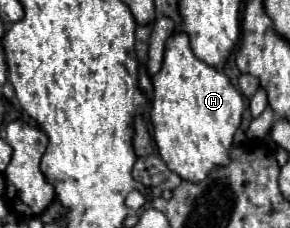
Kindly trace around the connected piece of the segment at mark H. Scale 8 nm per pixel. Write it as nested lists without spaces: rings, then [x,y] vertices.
[[[174,33],[168,37],[164,63],[162,69],[152,77],[152,85],[154,85],[154,101],[152,101],[150,119],[154,125],[154,141],[158,145],[160,157],[166,161],[170,171],[178,173],[186,181],[198,183],[206,179],[206,175],[210,175],[212,169],[226,165],[230,161],[228,151],[232,145],[232,137],[242,121],[244,99],[220,69],[206,65],[192,53],[186,33]]]

